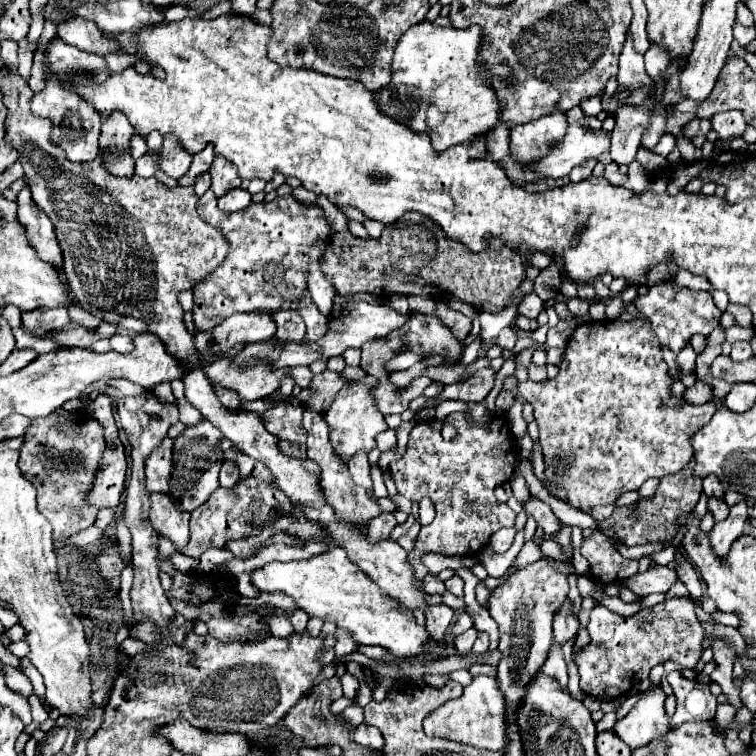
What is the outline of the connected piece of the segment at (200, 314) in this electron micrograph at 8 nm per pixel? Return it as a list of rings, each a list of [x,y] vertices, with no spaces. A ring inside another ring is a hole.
[[[208,189],[198,199],[196,211],[208,225],[220,229],[230,243],[222,265],[192,289],[196,331],[212,331],[234,313],[296,309],[300,293],[306,289],[308,249],[316,241],[328,243],[332,235],[320,207],[306,207],[292,195],[282,195],[270,203],[250,203],[244,211],[224,213],[216,207],[216,197]]]

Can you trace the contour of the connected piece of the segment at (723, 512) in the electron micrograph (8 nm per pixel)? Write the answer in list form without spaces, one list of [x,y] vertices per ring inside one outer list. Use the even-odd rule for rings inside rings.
[[[710,499],[710,501],[708,501],[708,511],[714,515],[714,521],[722,521],[722,519],[726,519],[728,513],[730,513],[728,505],[726,505],[724,501],[720,501],[720,499]]]

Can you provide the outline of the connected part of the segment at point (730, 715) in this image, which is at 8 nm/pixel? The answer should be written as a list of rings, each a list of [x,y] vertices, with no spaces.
[[[719,704],[715,714],[715,719],[718,723],[730,725],[735,718],[737,710],[730,704]]]

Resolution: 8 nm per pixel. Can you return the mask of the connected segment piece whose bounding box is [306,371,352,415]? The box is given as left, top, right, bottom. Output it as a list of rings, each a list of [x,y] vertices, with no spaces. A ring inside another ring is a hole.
[[[324,371],[320,375],[314,375],[308,385],[308,389],[312,391],[312,397],[306,401],[306,409],[312,409],[312,411],[324,415],[328,411],[328,405],[332,405],[336,393],[340,389],[344,389],[344,385],[348,385],[350,381],[352,379],[346,379],[338,373],[332,373],[332,371]]]

